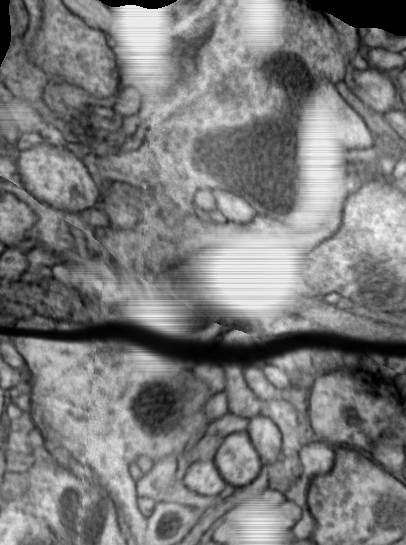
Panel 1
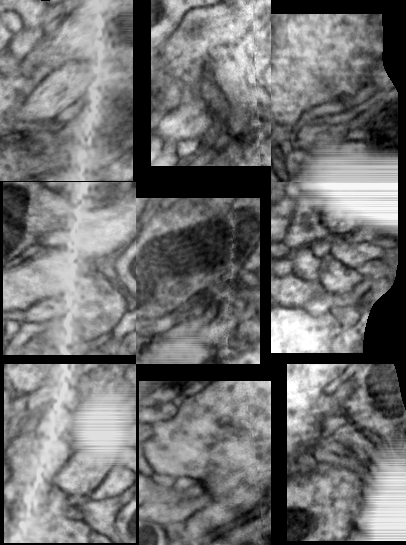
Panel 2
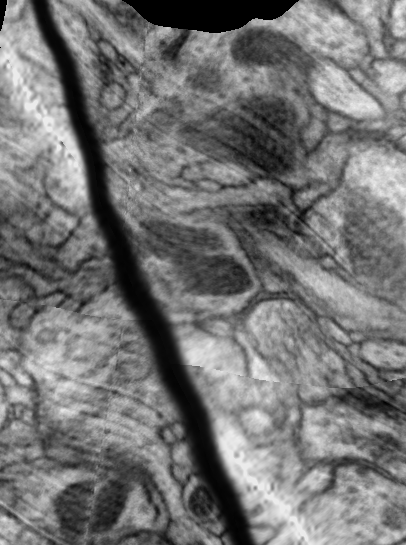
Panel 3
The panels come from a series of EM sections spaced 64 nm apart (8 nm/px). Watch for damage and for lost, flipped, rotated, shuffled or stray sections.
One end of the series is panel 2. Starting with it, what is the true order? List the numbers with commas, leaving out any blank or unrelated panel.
2, 3, 1

